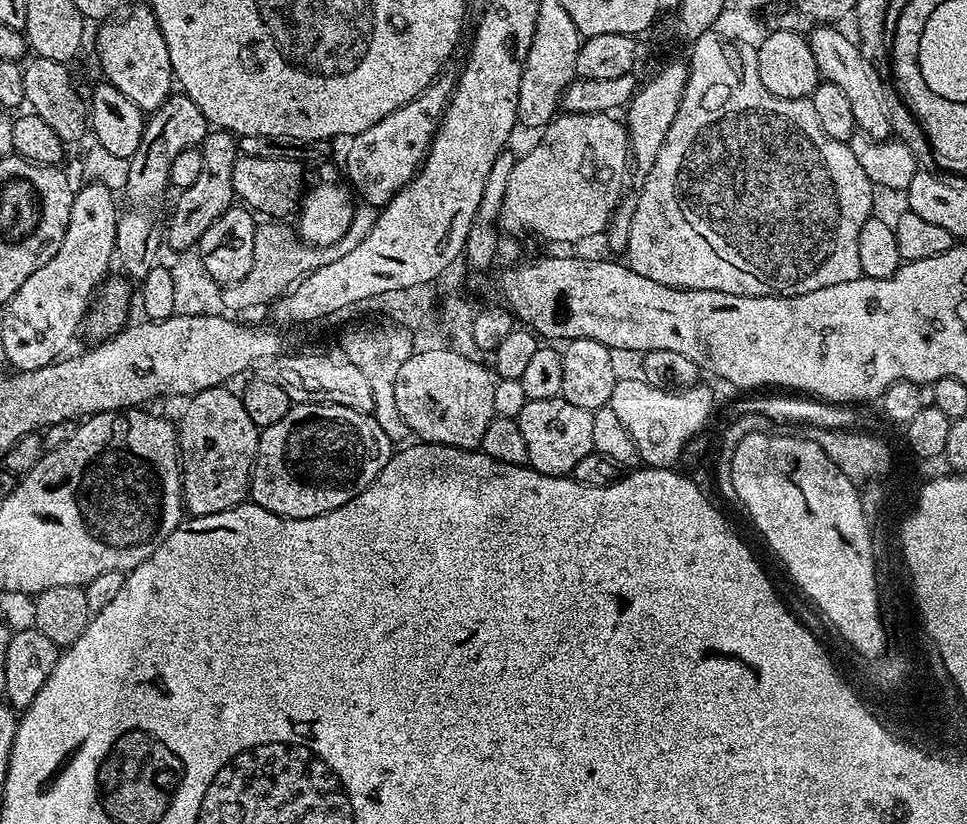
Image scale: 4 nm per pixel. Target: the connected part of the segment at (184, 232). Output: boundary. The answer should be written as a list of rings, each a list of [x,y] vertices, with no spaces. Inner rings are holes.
[[[223,130],[209,131],[203,144],[199,145],[202,154],[202,171],[194,186],[183,189],[176,200],[176,209],[172,217],[166,220],[166,244],[176,252],[184,252],[187,248],[195,249],[200,243],[202,234],[222,218],[228,208],[233,207],[232,174],[234,162],[238,155],[238,140],[231,132]]]

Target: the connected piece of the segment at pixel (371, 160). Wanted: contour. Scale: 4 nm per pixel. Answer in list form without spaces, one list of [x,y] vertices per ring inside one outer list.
[[[437,78],[421,96],[406,102],[406,106],[382,118],[382,122],[370,126],[370,130],[362,130],[347,141],[348,153],[344,156],[347,183],[363,203],[371,204],[377,210],[385,207],[395,192],[402,190],[418,175],[444,116],[444,108],[452,96],[453,81],[444,79]]]

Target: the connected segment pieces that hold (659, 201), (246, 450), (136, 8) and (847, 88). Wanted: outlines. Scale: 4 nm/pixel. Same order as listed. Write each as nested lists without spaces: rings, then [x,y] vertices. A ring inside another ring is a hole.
[[[713,30],[690,44],[692,57],[686,60],[688,81],[684,97],[670,126],[670,134],[666,134],[666,142],[658,158],[654,158],[654,166],[643,177],[644,189],[638,192],[626,253],[628,267],[654,282],[662,282],[662,286],[718,290],[739,296],[797,296],[810,294],[810,290],[822,290],[822,286],[838,286],[838,282],[850,282],[862,275],[858,266],[858,233],[874,212],[872,179],[862,166],[858,166],[858,158],[854,158],[851,147],[845,141],[830,138],[830,134],[818,126],[818,114],[811,99],[778,98],[762,86],[762,78],[758,78],[756,49],[746,41],[727,40]]]
[[[227,387],[207,388],[197,392],[187,401],[184,413],[178,419],[178,447],[180,450],[180,481],[184,491],[184,506],[189,517],[218,514],[245,503],[250,492],[252,464],[256,461],[256,451],[261,429],[250,422],[246,406],[239,395],[227,392]]]
[[[140,2],[134,5],[125,16],[122,15],[109,18],[97,27],[100,29],[96,32],[96,56],[100,59],[100,66],[104,70],[103,79],[118,90],[122,90],[122,94],[126,94],[126,98],[130,98],[134,106],[141,108],[145,114],[151,114],[157,108],[161,108],[174,88],[170,50],[166,46],[166,38],[162,38],[160,33],[156,15],[152,13],[147,3]]]
[[[821,26],[807,33],[806,39],[814,54],[814,62],[818,62],[818,70],[827,83],[842,86],[854,113],[857,129],[871,140],[885,141],[892,136],[892,127],[888,117],[888,104],[884,104],[884,92],[880,92],[880,79],[870,62],[862,58],[859,43],[838,29],[836,26]]]

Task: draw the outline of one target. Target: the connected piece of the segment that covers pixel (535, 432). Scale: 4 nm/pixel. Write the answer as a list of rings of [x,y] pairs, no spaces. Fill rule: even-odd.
[[[559,395],[528,400],[515,420],[522,430],[528,455],[527,467],[547,476],[568,476],[581,458],[594,451],[594,418],[590,410],[574,406]]]

